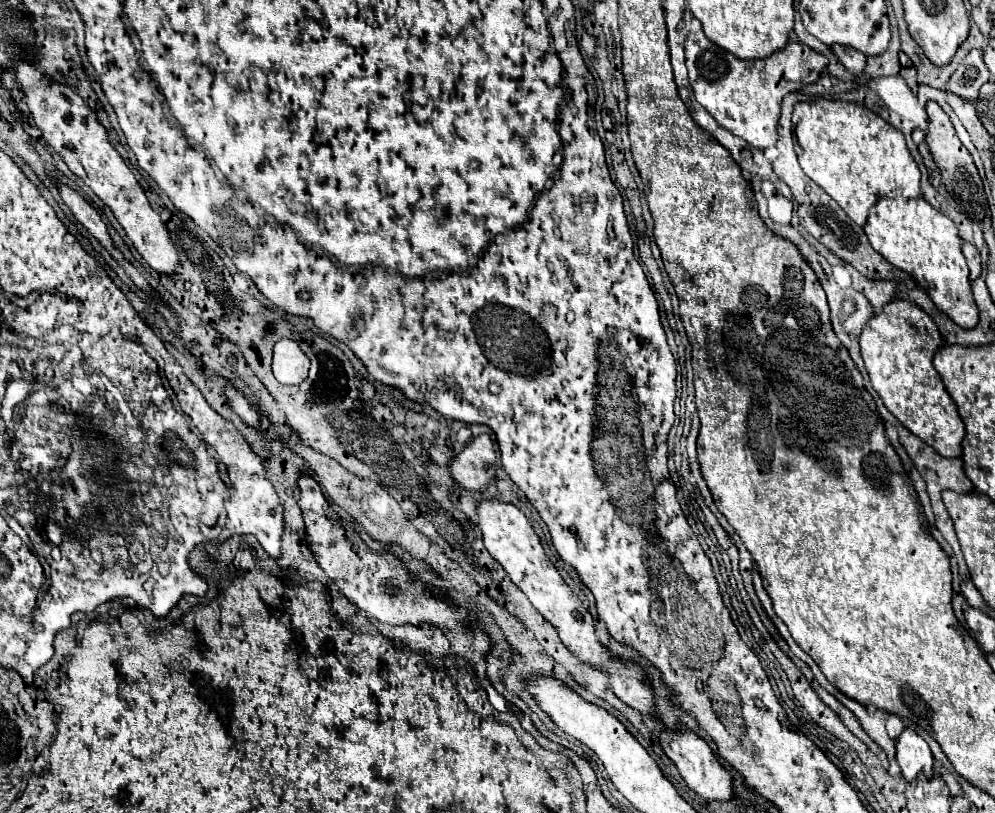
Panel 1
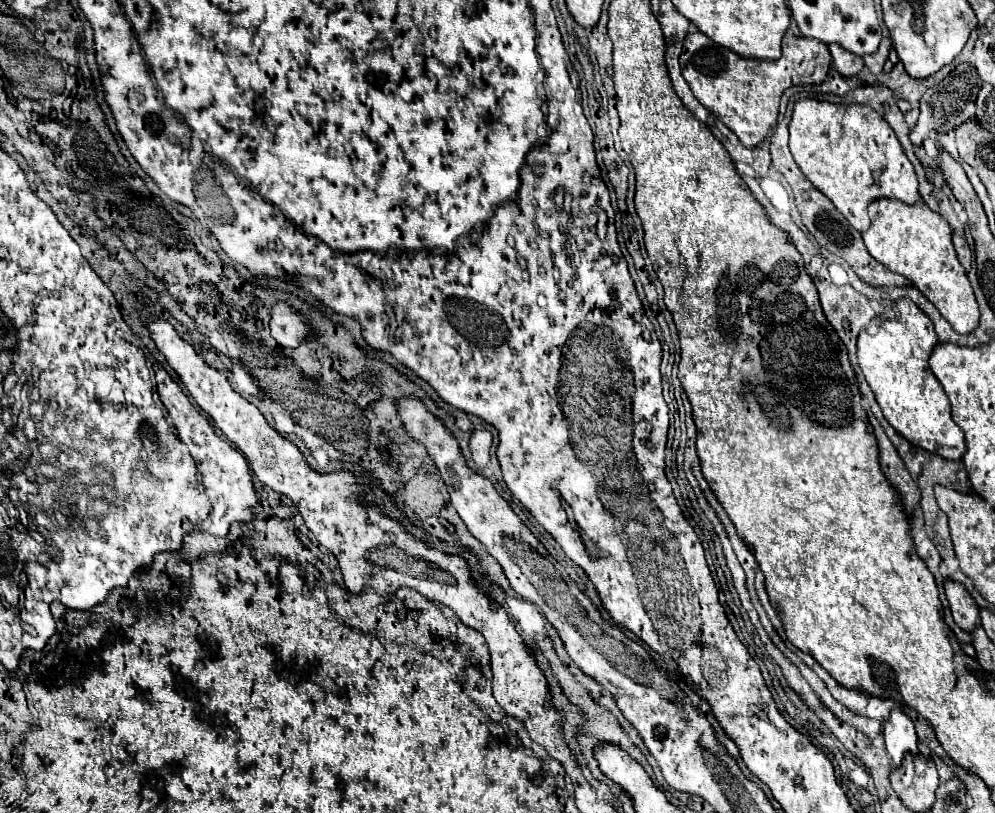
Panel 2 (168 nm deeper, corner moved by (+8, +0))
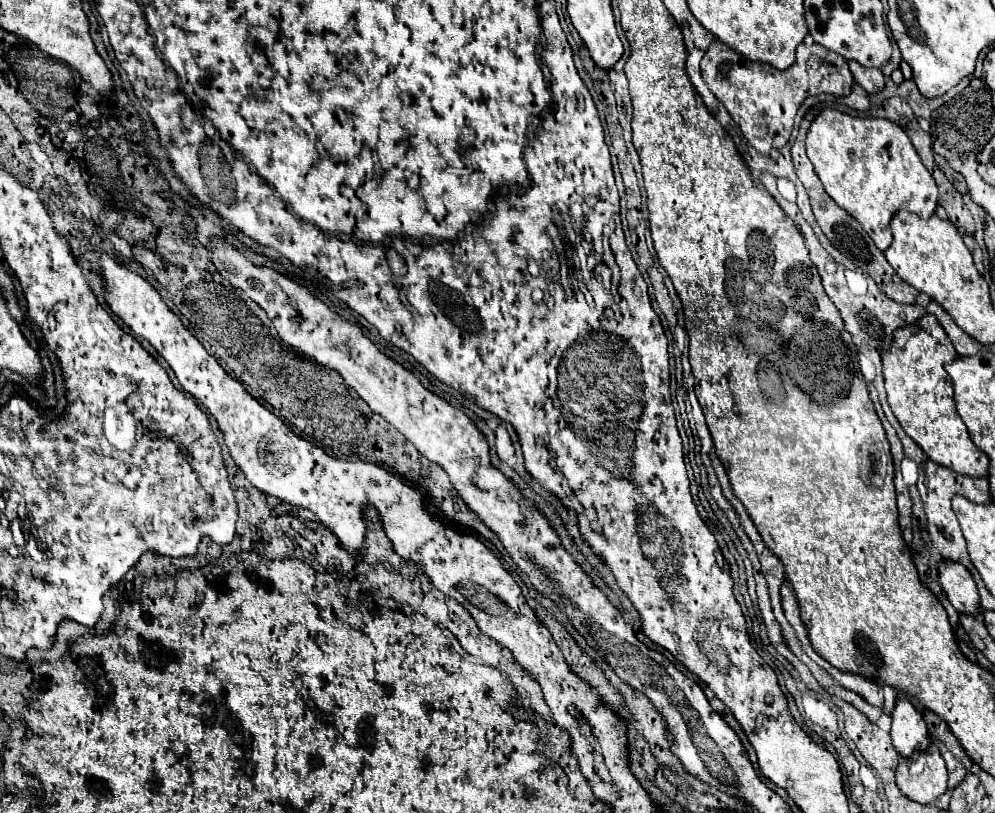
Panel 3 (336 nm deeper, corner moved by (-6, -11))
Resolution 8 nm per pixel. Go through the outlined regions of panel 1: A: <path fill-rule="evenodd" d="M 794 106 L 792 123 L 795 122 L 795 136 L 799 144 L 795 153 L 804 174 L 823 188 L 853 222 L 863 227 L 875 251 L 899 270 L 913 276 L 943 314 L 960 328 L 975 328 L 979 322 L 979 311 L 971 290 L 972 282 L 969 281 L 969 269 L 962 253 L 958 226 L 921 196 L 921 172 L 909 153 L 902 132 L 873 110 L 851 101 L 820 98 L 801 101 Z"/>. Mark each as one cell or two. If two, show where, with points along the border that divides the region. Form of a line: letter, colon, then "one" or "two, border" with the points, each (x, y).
A: two, border (920, 197), (905, 199), (899, 196), (884, 196), (869, 210), (866, 221), (862, 226)

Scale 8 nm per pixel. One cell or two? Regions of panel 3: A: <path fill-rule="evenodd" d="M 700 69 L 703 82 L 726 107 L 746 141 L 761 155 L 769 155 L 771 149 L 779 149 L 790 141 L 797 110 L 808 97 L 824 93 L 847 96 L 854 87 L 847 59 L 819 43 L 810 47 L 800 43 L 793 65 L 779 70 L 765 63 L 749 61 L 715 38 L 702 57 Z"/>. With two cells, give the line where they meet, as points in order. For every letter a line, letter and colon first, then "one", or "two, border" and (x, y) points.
A: one

